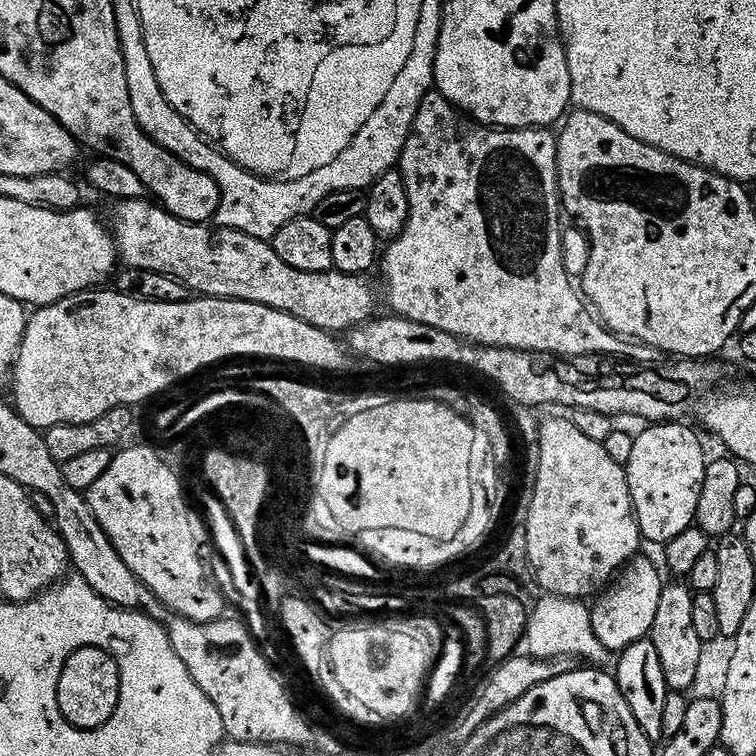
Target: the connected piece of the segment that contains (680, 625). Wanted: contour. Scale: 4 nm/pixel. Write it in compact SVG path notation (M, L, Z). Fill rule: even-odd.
M676 582L676 585L672 584L665 585L664 593L662 598L658 602L658 614L654 618L654 626L650 633L650 639L652 644L658 650L658 658L662 662L662 670L666 674L666 682L668 683L669 691L668 697L666 698L666 710L662 714L662 726L664 727L664 736L671 738L677 736L682 730L682 726L686 722L686 710L688 709L690 700L687 695L679 696L676 693L676 688L684 688L684 690L691 689L692 683L694 682L695 675L698 669L698 658L701 657L702 648L704 642L698 638L698 633L694 630L694 594L693 591L687 586L680 586Z

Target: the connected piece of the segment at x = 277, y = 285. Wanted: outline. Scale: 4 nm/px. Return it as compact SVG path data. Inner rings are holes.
M148 198L121 200L115 206L114 243L123 263L125 260L130 267L140 272L153 272L156 276L169 276L201 297L261 303L292 313L301 311L300 303L304 300L301 273L286 266L271 243L227 230L215 236L211 227L185 224Z

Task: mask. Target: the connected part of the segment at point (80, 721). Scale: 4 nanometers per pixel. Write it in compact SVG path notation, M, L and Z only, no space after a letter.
M79 648L77 652L72 652L65 659L60 669L56 697L58 698L60 712L64 715L68 724L73 724L75 728L85 730L101 728L114 714L120 697L120 671L116 663L112 661L112 655L97 648Z

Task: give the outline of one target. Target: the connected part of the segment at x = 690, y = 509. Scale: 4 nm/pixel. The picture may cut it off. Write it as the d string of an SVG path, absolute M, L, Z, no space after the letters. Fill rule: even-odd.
M663 422L645 427L645 432L635 437L633 453L626 467L632 511L636 523L640 526L641 537L647 543L649 540L650 543L659 544L659 546L671 543L680 534L693 527L698 510L698 498L702 498L702 486L710 463L709 457L704 457L704 448L699 440L701 437L691 431L684 432L683 426L676 423L680 422Z

